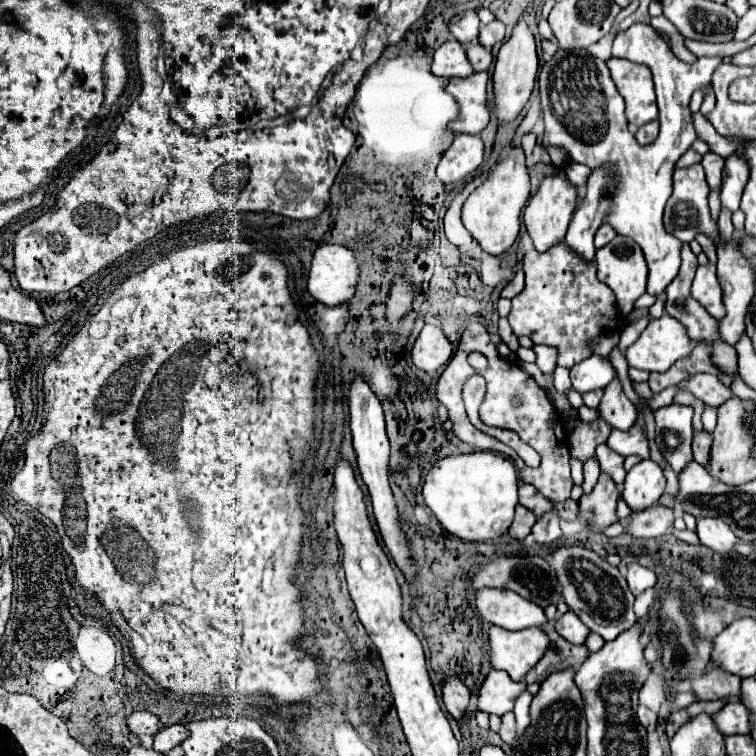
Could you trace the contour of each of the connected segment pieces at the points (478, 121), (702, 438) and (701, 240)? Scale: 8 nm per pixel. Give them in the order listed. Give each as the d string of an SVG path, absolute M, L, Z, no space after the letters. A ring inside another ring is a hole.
M473 73L465 79L449 79L447 91L459 103L459 117L455 123L449 123L453 133L481 133L489 123L489 107L487 107L487 79L489 75Z
M699 431L695 433L693 437L693 457L699 465L707 467L709 465L709 451L711 451L711 435L705 433L705 431Z
M697 235L697 243L703 247L703 253L709 257L709 261L717 263L717 253L715 253L713 241L709 237L705 237L705 235Z

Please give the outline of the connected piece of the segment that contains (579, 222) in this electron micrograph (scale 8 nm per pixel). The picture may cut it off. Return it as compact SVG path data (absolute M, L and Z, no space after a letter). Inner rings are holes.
M595 169L587 183L587 195L579 199L567 237L565 237L565 245L587 263L595 261L593 235L603 223L607 209L609 209L607 177L603 169Z

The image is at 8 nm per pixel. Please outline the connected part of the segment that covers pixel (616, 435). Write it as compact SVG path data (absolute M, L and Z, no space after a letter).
M637 423L627 431L611 429L607 445L623 457L639 455L641 459L649 459L649 443L647 443L647 437L645 437L643 429Z

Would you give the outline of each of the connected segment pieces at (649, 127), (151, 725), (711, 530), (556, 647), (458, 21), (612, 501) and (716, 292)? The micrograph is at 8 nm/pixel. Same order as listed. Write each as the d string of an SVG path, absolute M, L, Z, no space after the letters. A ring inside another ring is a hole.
M651 121L651 123L645 123L643 127L639 127L637 141L641 145L649 145L649 143L653 143L657 139L657 135L659 135L659 121Z
M137 711L137 713L131 713L127 717L127 725L137 737L155 735L159 729L159 717L149 713L149 711Z
M699 517L697 519L697 535L701 543L715 553L729 553L737 543L735 533L729 525L717 517Z
M555 637L551 641L551 647L547 649L547 653L543 655L543 659L535 665L535 669L531 669L527 673L525 681L527 681L527 685L541 683L553 671L563 671L567 667L577 669L587 659L587 655L589 655L589 651L585 645L571 645L563 637Z
M465 11L461 15L455 15L449 21L449 31L459 43L471 43L479 37L479 17L475 11Z
M607 473L599 475L599 481L591 495L583 495L579 499L579 517L591 527L593 531L601 531L617 521L615 507L617 507L619 491Z
M707 263L703 267L697 269L695 279L693 279L693 287L691 287L693 297L707 307L707 311L715 317L715 319L723 319L723 299L721 299L721 287L717 281L717 273L715 273L715 265Z

